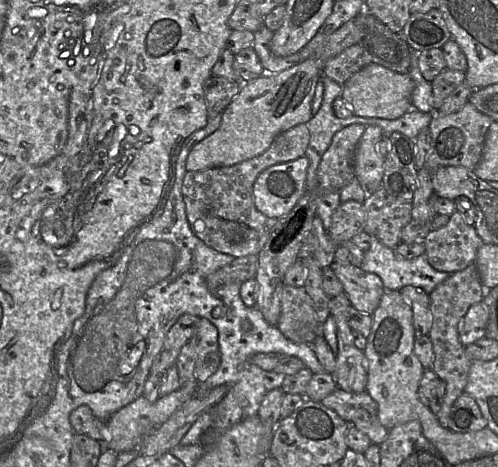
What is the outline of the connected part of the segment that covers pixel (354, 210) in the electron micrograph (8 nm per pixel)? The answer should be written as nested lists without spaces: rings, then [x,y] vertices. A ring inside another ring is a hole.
[[[354,200],[343,202],[332,214],[332,223],[328,230],[329,236],[336,245],[364,231],[365,210],[363,203]]]

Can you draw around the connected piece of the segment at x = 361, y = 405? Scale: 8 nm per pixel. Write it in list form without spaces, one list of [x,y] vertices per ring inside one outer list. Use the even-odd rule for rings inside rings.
[[[337,387],[320,402],[349,423],[356,418],[356,412],[359,410],[366,410],[371,415],[377,414],[377,403],[366,391],[346,392]]]

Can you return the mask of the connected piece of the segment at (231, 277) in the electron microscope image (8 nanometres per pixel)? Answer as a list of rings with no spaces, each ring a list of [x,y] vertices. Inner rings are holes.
[[[258,255],[235,258],[232,263],[208,275],[206,286],[209,291],[216,292],[230,283],[243,283],[255,278],[257,267]]]

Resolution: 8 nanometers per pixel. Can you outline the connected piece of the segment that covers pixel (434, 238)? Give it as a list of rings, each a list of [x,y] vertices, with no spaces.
[[[457,210],[445,226],[431,230],[424,239],[429,265],[448,274],[462,271],[473,264],[482,244],[474,225],[467,225]]]

